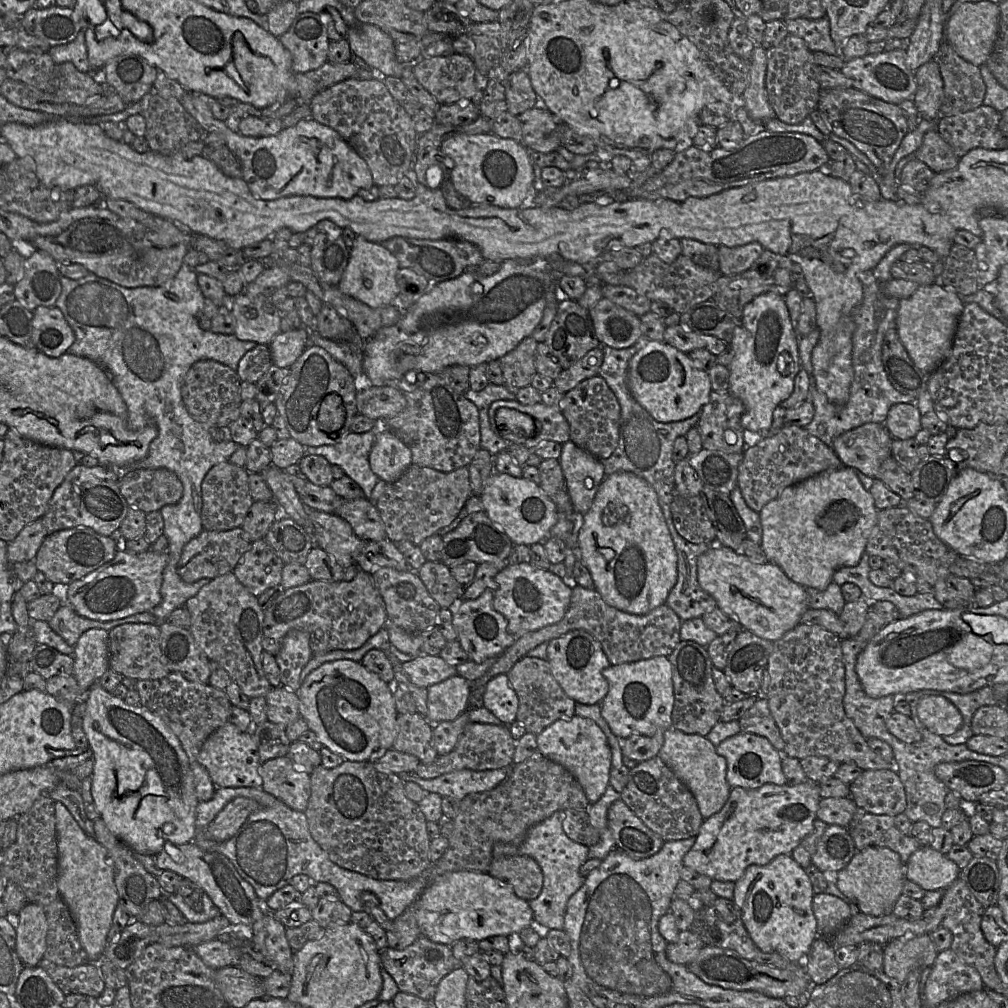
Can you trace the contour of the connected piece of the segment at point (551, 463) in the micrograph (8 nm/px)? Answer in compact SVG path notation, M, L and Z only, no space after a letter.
M542 460L541 464L539 464L539 475L540 488L554 502L559 514L572 514L574 507L566 488L559 460Z

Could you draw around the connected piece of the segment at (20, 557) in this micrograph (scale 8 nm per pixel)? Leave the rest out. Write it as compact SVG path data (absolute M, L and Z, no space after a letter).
M42 519L27 524L7 545L7 559L11 564L34 560L47 536Z

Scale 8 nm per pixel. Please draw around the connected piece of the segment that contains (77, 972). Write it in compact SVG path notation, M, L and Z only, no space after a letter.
M43 958L39 966L48 973L65 995L82 994L96 999L106 986L98 964L95 963L89 962L76 967L64 967Z

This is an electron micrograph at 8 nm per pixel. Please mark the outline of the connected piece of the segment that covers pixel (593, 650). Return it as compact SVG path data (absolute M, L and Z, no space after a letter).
M572 630L548 643L550 671L564 693L576 703L600 704L608 693L608 682L602 671L611 664L600 643L584 630Z

